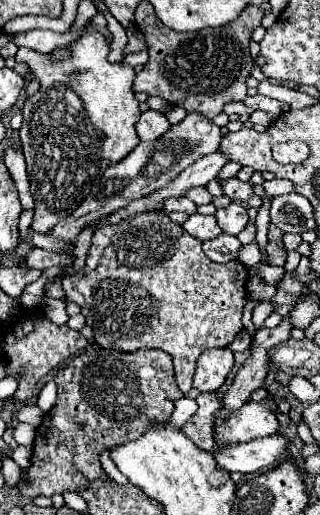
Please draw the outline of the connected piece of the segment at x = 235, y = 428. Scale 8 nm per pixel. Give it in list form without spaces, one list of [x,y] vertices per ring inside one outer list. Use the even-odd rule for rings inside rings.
[[[273,399],[247,401],[229,417],[225,427],[217,429],[217,435],[229,445],[273,435],[275,431],[279,431],[279,413],[281,411]]]

